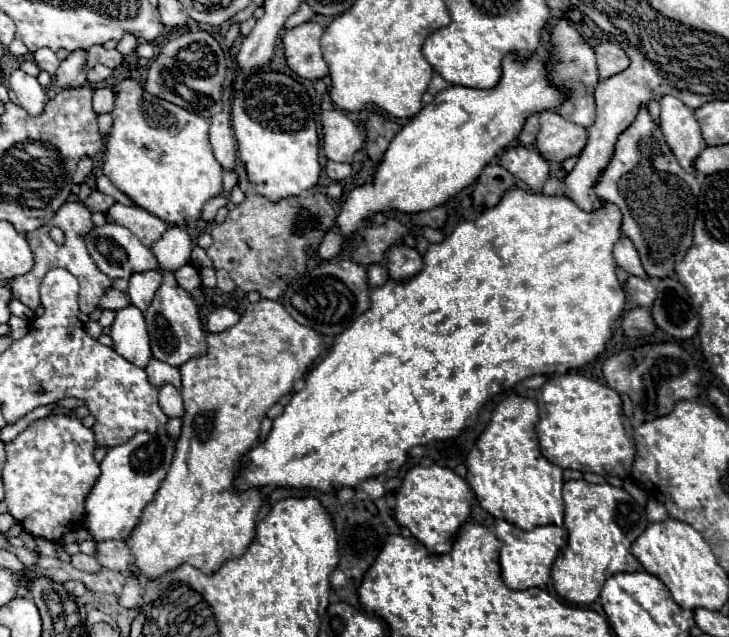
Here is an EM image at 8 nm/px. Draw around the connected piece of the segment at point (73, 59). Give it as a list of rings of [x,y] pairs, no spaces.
[[[75,51],[71,53],[65,61],[61,61],[53,81],[61,89],[69,87],[83,87],[87,85],[87,65],[85,65],[85,51]]]

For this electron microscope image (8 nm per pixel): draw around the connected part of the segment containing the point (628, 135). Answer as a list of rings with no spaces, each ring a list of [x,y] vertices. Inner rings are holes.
[[[641,105],[637,119],[619,135],[613,159],[595,185],[595,195],[603,203],[613,203],[621,209],[621,231],[633,241],[651,279],[675,277],[675,263],[693,245],[699,185],[697,175],[677,163],[661,127],[653,121],[647,105]]]

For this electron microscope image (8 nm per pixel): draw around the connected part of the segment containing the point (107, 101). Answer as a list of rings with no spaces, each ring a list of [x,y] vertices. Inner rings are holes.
[[[97,85],[93,89],[93,109],[95,113],[109,113],[115,105],[115,91],[107,85]]]

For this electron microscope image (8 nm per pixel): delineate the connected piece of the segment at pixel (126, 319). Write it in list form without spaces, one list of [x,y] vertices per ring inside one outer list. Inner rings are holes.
[[[135,305],[117,311],[111,325],[111,339],[115,351],[141,369],[145,369],[153,357],[143,313]]]

